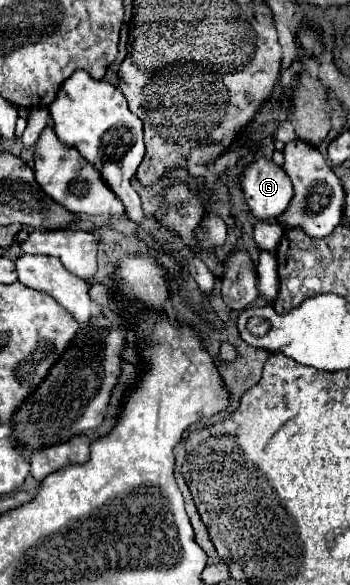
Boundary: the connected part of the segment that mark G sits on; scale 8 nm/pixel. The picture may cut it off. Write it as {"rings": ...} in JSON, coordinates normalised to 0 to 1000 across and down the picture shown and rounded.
{"rings":[[[746,270],[694,291],[689,321],[734,376],[791,376],[837,342],[837,315],[809,287]]]}

